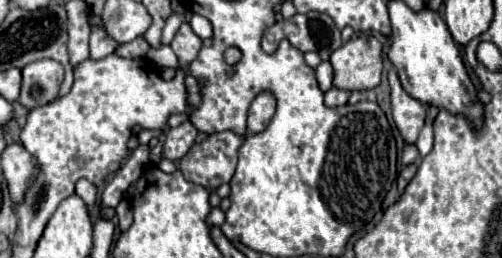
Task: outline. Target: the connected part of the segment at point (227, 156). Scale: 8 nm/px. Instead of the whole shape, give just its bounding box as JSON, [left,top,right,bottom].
[176,131,242,191]

